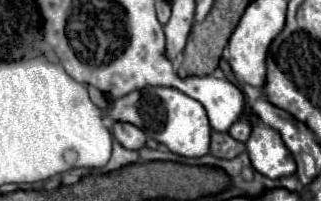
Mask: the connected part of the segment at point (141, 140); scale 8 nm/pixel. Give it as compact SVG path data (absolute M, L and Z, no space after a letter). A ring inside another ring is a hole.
M113 121L111 131L115 139L127 149L141 149L145 145L145 133L127 121Z

